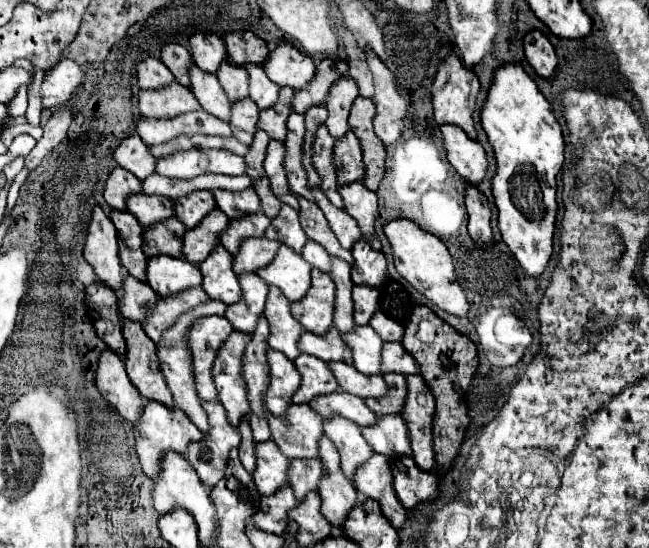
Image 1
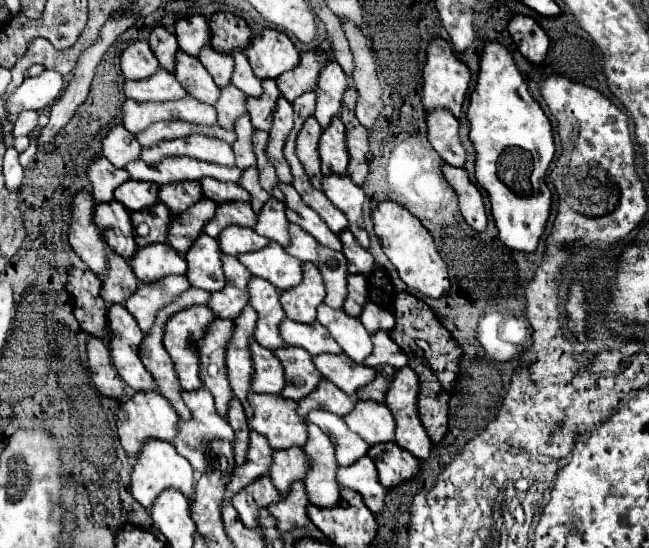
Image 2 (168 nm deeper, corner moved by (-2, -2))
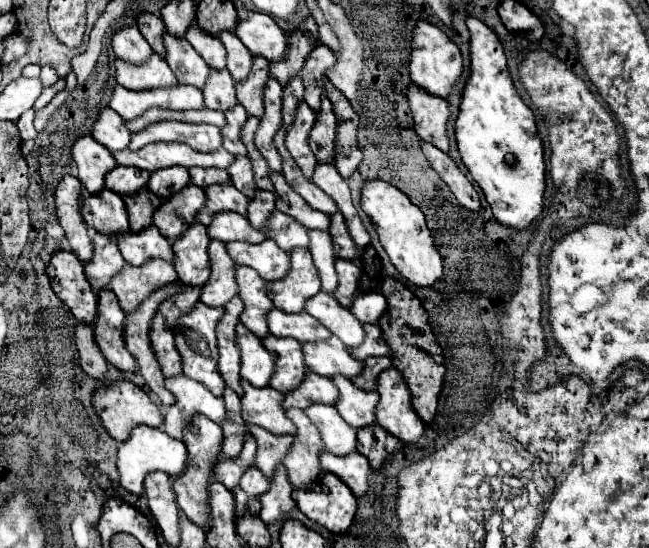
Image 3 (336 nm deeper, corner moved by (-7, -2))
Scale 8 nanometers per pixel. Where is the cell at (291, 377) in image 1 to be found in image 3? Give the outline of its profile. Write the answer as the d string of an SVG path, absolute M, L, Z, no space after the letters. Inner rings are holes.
M242 323L236 327L236 343L242 353L242 379L246 379L252 387L268 387L274 375L274 357L262 347L262 341L250 333Z

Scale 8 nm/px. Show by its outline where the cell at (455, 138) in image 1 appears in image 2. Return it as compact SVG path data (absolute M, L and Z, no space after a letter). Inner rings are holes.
M435 109L435 111L425 111L427 119L427 139L431 147L439 153L439 157L453 165L453 167L463 167L465 163L465 149L459 141L457 129L459 121L449 113L447 109Z

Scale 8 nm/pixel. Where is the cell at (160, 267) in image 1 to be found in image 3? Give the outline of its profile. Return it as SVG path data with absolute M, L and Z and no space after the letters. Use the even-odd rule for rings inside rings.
M154 225L140 233L118 235L116 239L122 257L134 267L142 267L150 259L164 259L170 263L174 261L172 243L166 237L162 237Z

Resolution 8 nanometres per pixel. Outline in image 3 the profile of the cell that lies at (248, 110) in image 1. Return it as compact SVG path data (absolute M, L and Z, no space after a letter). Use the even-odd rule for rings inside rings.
M212 69L202 93L204 93L204 101L206 101L208 109L226 113L230 107L238 105L236 81L232 79L232 75L228 75L228 71Z

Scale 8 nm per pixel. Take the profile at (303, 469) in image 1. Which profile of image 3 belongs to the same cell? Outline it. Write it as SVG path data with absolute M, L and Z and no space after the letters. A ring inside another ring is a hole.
M248 425L248 431L258 441L258 453L256 453L256 467L268 477L274 479L274 471L278 463L286 457L286 451L290 451L294 437L292 435L270 435L266 429Z

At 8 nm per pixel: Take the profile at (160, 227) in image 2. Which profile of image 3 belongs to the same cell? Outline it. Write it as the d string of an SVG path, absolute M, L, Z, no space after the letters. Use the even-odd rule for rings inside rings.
M142 189L142 191L138 191L138 195L126 197L124 203L126 203L126 211L128 211L130 229L134 233L140 233L142 229L152 225L154 211L164 203L164 199L154 195L150 189Z

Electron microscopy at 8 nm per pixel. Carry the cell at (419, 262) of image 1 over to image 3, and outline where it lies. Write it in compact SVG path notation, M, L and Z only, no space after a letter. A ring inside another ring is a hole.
M368 181L362 189L362 209L376 225L382 247L386 249L392 265L416 287L430 287L442 279L442 257L426 227L424 213L394 185L384 181Z

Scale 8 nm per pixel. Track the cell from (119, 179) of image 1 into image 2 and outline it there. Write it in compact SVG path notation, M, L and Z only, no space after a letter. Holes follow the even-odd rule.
M93 157L87 167L87 179L91 183L91 195L97 203L113 201L113 191L129 179L125 169L113 167L105 157Z

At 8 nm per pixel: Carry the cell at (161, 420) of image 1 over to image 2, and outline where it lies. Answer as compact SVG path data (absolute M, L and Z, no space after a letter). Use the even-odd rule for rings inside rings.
M139 391L133 397L127 397L119 405L115 421L117 421L117 433L119 433L119 439L121 439L125 453L129 457L135 457L147 437L171 441L177 435L179 417L175 415L173 407L169 407L169 403L165 403L165 399L161 399L161 395L157 395L157 391Z

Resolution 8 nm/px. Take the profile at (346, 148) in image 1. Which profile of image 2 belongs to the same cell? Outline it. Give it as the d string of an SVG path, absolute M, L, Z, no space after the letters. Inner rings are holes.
M339 117L331 119L331 125L323 129L319 139L319 155L321 155L321 171L323 175L345 175L349 155L345 147L345 127Z

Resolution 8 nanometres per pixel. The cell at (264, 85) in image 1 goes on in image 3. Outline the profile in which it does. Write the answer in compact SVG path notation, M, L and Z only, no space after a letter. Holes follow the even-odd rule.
M222 31L220 39L228 51L228 71L230 75L242 83L248 79L250 69L252 69L252 55L250 51L244 47L244 43L230 31Z

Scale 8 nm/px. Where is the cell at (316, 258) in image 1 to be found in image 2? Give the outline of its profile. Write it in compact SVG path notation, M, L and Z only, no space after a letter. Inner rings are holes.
M295 223L289 225L289 235L291 235L291 241L285 247L285 251L297 257L299 261L317 263L317 241L309 233L301 231L301 227L297 227Z

